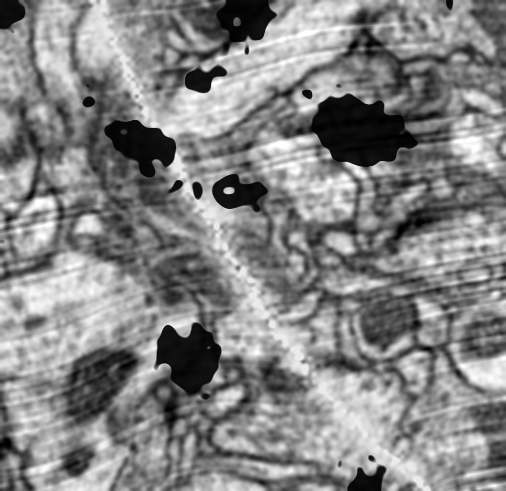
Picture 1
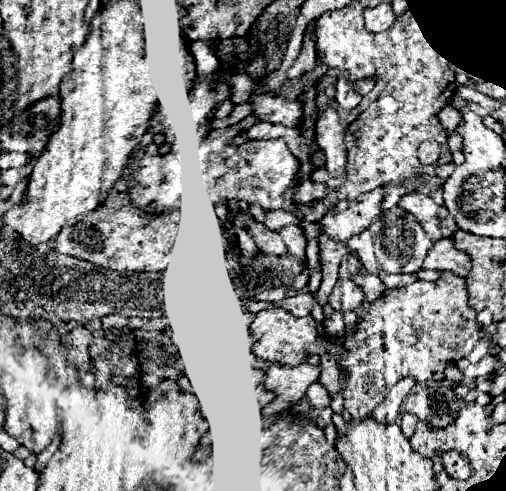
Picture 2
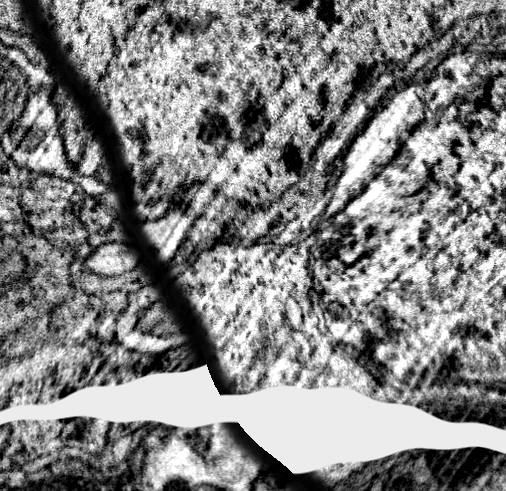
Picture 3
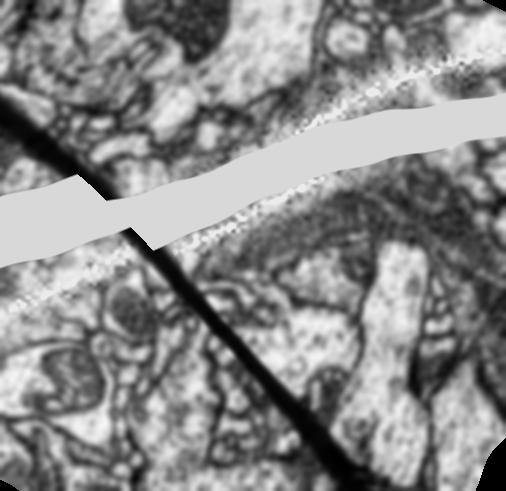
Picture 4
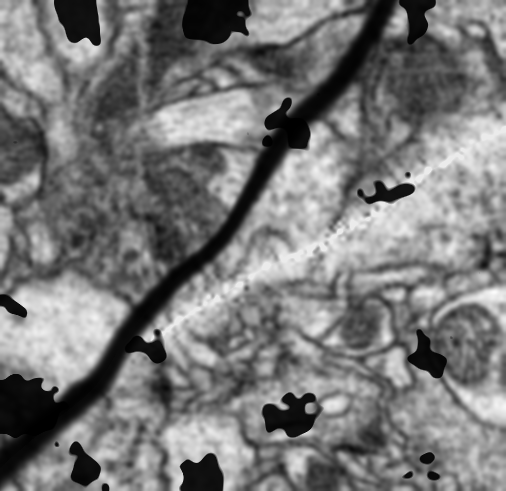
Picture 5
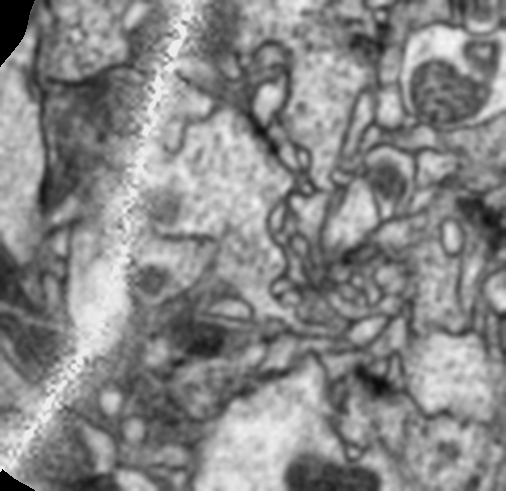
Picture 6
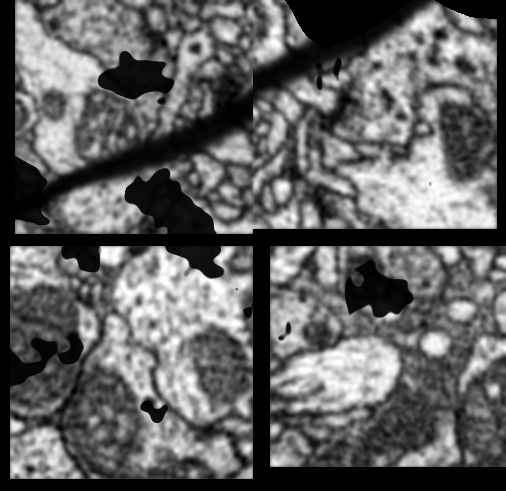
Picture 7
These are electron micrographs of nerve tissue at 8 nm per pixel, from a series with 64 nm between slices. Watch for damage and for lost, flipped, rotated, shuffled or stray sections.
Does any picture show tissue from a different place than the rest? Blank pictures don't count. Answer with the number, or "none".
3

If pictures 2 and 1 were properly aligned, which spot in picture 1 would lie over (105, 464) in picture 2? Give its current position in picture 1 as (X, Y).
(72, 319)

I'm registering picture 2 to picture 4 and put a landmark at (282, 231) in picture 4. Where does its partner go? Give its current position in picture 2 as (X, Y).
(129, 298)

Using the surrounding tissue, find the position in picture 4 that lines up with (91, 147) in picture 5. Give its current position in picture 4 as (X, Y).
(426, 167)

